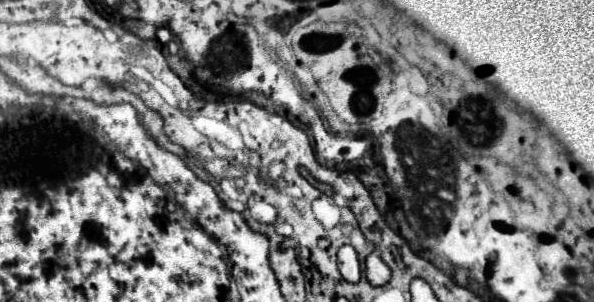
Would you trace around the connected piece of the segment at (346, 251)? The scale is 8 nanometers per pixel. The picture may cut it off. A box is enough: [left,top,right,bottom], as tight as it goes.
[338,246,360,282]

